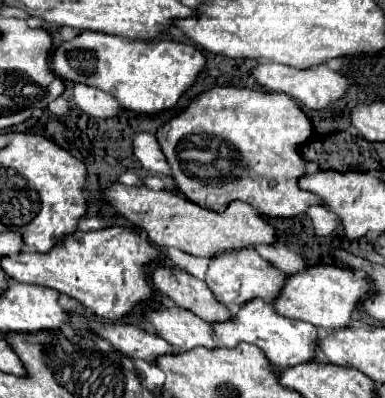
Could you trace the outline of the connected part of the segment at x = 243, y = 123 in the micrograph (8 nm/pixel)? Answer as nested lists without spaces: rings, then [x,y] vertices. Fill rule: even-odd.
[[[217,86],[195,96],[181,114],[165,122],[165,128],[161,126],[157,130],[157,140],[171,168],[171,178],[187,200],[219,212],[227,208],[231,200],[243,200],[259,214],[271,218],[289,218],[305,212],[311,204],[321,204],[319,196],[297,186],[297,178],[305,174],[305,162],[299,156],[299,144],[305,144],[311,134],[311,120],[287,94]]]

